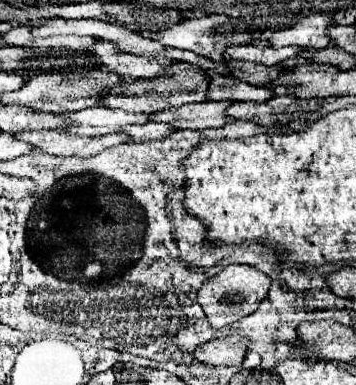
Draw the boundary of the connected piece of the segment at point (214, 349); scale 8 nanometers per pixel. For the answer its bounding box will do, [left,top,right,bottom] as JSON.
[194,336,248,366]

